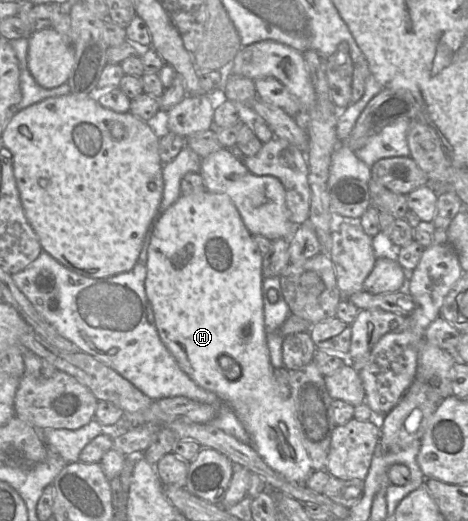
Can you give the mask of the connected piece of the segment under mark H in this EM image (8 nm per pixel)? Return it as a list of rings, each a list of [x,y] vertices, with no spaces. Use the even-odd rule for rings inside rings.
[[[207,190],[181,195],[153,224],[146,265],[146,293],[159,336],[182,370],[199,387],[216,394],[233,410],[250,435],[251,444],[268,466],[287,480],[305,485],[314,470],[301,441],[290,387],[277,381],[267,345],[262,296],[263,257],[228,195]],[[245,327],[249,328],[246,337],[242,334]]]

